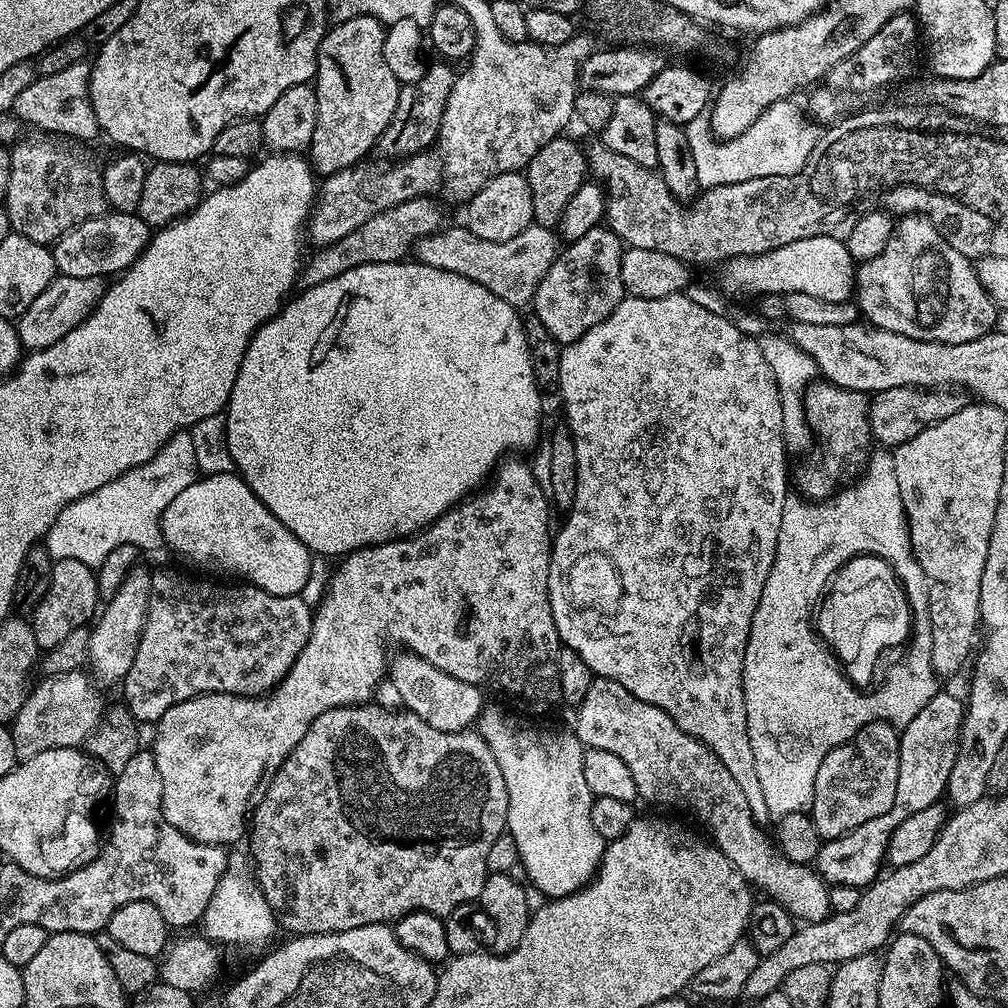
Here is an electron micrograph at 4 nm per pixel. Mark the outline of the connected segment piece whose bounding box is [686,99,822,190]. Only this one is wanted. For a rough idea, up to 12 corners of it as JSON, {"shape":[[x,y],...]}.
{"shape":[[791,99],[733,140],[686,126],[701,189],[802,171],[822,132]]}

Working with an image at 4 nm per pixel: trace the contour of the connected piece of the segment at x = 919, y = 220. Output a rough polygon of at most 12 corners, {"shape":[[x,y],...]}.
{"shape":[[927,216],[857,267],[869,325],[961,344],[997,327],[975,263]]}

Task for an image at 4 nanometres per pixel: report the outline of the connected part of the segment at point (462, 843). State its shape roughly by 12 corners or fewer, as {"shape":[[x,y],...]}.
{"shape":[[331,708],[247,833],[288,934],[479,901],[479,731]]}

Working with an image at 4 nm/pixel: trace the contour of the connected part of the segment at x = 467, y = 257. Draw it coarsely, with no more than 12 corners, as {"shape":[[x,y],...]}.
{"shape":[[535,222],[506,242],[445,226],[414,256],[510,305],[531,305],[556,261]]}

